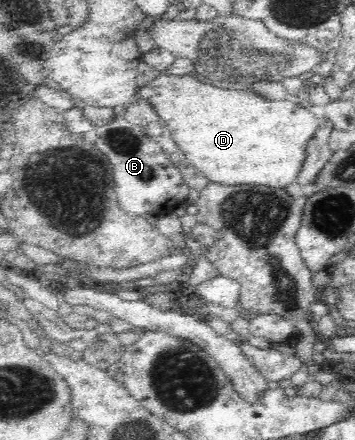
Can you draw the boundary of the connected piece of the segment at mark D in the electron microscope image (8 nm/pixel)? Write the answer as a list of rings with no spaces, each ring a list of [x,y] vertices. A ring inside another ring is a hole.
[[[174,74],[159,75],[137,91],[133,98],[143,98],[156,107],[160,118],[172,132],[179,152],[186,156],[188,164],[204,168],[204,176],[208,182],[224,184],[224,186],[270,186],[270,188],[286,188],[300,174],[306,160],[306,144],[314,138],[316,130],[321,127],[318,116],[306,108],[292,106],[286,100],[262,100],[254,92],[244,90],[224,90],[236,86],[220,86],[206,84],[202,77],[178,76]]]

